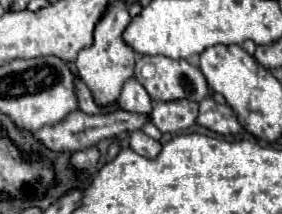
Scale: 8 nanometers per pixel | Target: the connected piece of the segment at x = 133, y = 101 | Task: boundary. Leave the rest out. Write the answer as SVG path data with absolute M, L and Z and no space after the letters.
M130 78L122 88L118 106L128 112L146 112L148 114L152 110L152 100L140 82L136 78Z

